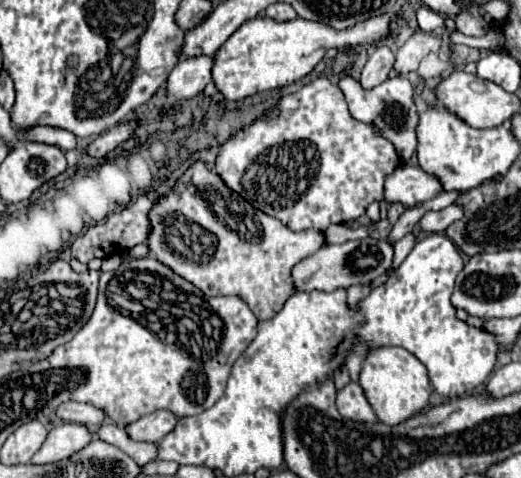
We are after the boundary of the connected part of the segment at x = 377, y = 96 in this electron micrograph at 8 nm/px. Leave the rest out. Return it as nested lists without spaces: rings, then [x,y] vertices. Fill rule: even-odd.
[[[343,76],[339,80],[339,88],[345,94],[345,100],[349,104],[349,112],[353,118],[365,124],[373,124],[383,138],[387,138],[395,150],[399,150],[399,158],[407,162],[415,154],[417,146],[417,124],[419,124],[419,112],[413,102],[413,86],[407,78],[397,76],[393,80],[385,80],[373,90],[363,90],[359,82],[351,76]]]

